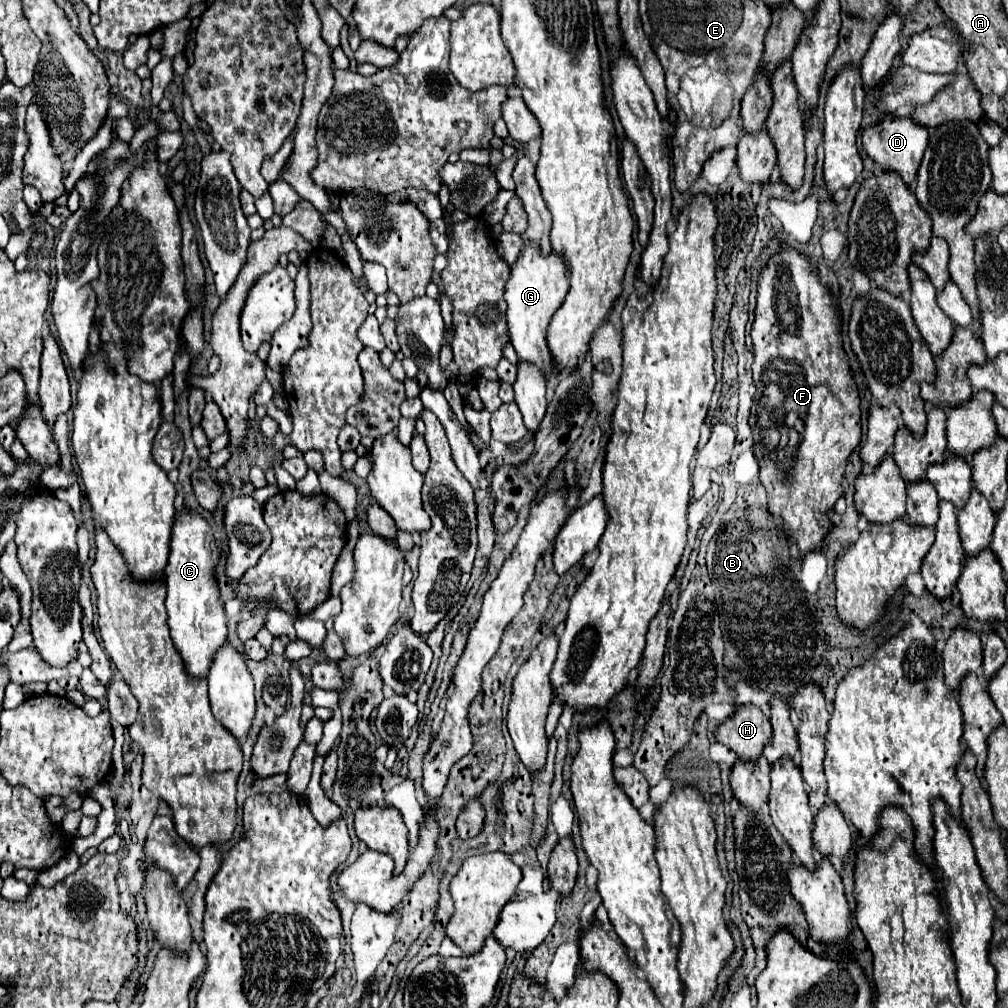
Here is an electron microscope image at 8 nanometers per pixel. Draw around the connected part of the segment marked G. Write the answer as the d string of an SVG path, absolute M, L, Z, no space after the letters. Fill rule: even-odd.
M522 236L524 248L520 252L520 258L510 266L510 278L506 282L504 298L508 302L508 330L512 338L512 346L518 352L520 360L530 360L532 364L542 366L544 370L550 370L552 366L552 354L546 344L546 328L554 316L554 312L562 306L564 296L570 288L568 274L566 274L566 260L560 252L548 252L544 254L538 244Z

